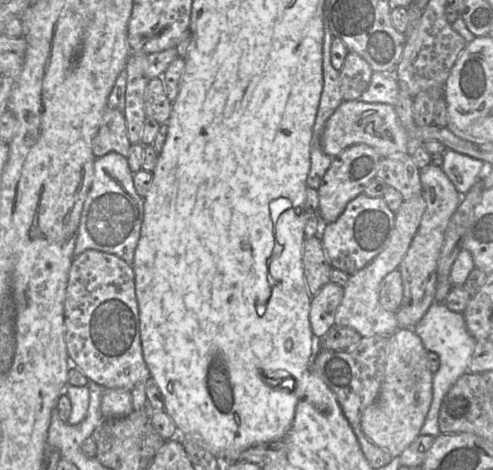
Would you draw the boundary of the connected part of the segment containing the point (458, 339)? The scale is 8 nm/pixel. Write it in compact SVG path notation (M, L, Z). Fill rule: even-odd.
M433 302L426 314L413 328L420 337L424 348L434 352L440 359L439 369L434 373L432 380L432 402L426 415L420 435L438 436L440 434L438 416L442 401L460 376L468 372L468 366L473 354L476 340L468 331L463 313L449 310L444 303Z

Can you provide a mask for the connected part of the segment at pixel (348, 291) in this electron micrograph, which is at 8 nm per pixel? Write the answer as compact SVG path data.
M417 195L402 203L394 216L394 226L384 249L364 268L349 276L344 295L335 314L335 325L355 330L362 337L390 336L399 329L396 312L385 310L379 301L380 284L386 275L398 267L417 233L426 202Z

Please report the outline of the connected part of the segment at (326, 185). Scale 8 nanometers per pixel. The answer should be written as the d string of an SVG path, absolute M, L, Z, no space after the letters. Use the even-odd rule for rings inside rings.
M367 144L352 145L343 150L338 156L332 158L331 165L317 189L319 197L318 215L323 220L323 224L329 224L337 220L348 202L363 194L369 182L376 178L382 158L373 147Z

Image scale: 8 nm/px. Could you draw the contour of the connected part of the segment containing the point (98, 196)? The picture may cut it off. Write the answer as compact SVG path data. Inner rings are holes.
M109 152L95 159L92 184L80 217L74 257L86 250L98 250L116 255L133 267L144 220L144 198L137 193L133 176L127 157Z

